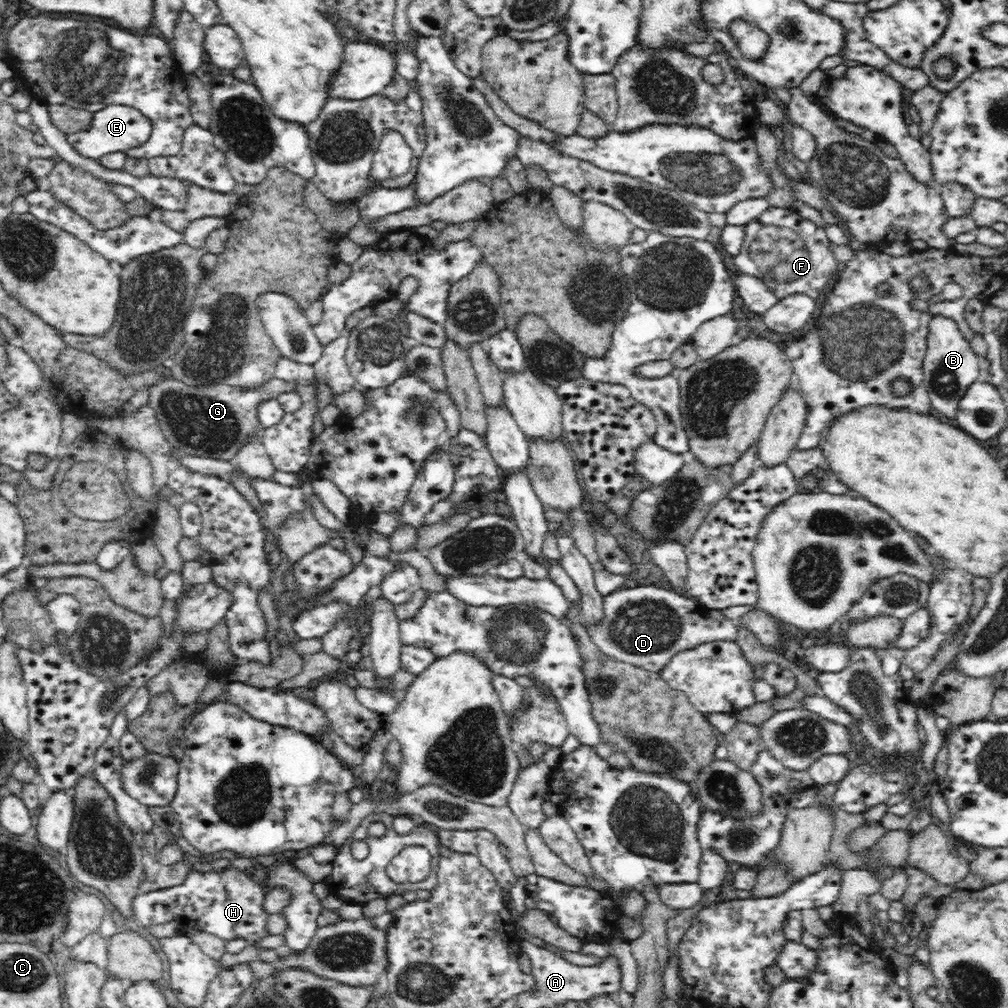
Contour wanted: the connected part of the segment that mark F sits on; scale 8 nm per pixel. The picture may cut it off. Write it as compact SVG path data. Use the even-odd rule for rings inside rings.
M772 206L743 227L742 249L733 257L733 263L742 274L760 279L778 301L797 294L806 295L819 304L826 300L844 265L834 259L825 228L803 219L791 209Z

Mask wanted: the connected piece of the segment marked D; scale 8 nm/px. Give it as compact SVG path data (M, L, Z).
M652 585L621 587L603 595L602 618L594 622L584 619L582 624L600 653L658 674L681 651L699 644L736 643L739 639L735 620L721 609L709 609L697 598L674 588L667 590Z

